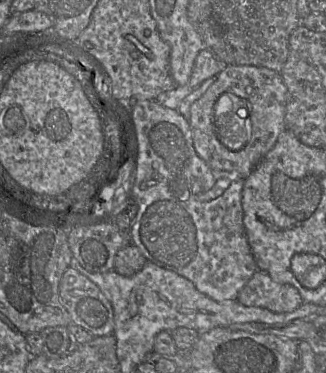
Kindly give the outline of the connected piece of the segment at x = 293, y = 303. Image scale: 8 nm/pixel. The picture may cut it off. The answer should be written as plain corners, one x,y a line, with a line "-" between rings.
262,270
254,273
236,300
244,306
265,308
274,313
292,312
304,303
294,286
277,283

